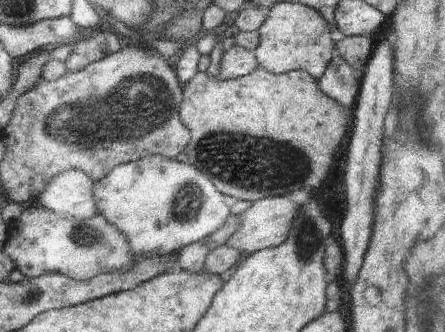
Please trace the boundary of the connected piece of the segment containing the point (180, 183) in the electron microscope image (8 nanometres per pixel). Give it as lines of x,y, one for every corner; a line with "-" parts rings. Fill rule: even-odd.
148,156
132,164
122,164
116,168
116,172
112,172
112,176
104,176
104,180
96,182
96,200
100,200
99,214
108,216
108,222
130,241
136,257
176,254
189,244
198,243
214,234
230,216
224,196
200,170
189,162
166,160
162,156

